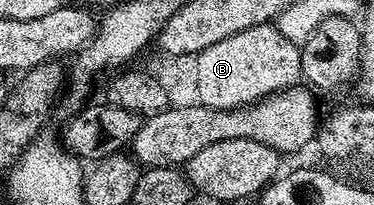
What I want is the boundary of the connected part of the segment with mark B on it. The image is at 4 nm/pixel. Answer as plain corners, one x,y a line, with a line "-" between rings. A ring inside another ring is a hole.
262,25
224,38
198,54
201,104
212,109
246,107
295,87
302,77
301,47
288,42
275,25

